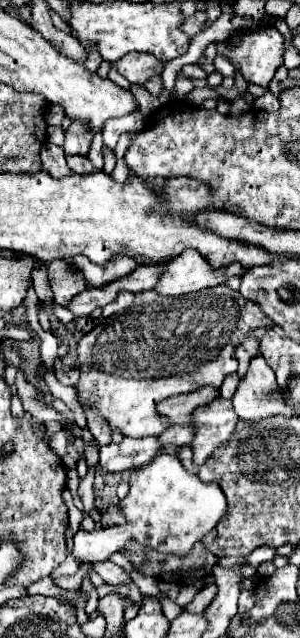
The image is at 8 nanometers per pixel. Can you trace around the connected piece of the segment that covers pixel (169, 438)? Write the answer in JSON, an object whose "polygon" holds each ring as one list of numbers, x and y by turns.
{"polygon":[[201,387,187,395,173,395,157,405,157,415,169,419,169,427,157,437,163,447,167,445,189,445,193,439,193,427,191,427,191,413,199,405,211,403,215,397,219,397,219,391,215,387]]}

